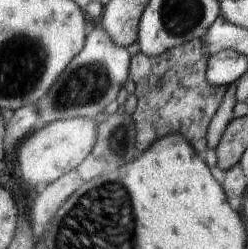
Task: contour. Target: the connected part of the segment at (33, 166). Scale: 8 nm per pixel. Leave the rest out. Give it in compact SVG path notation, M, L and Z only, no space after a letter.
M70 118L49 123L29 134L19 146L19 170L22 180L39 190L40 183L51 184L64 174L73 171L91 157L97 140L97 123L94 118Z

